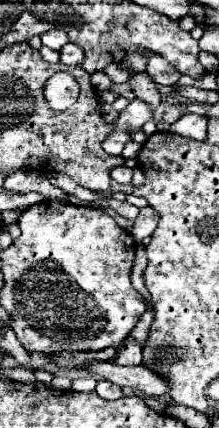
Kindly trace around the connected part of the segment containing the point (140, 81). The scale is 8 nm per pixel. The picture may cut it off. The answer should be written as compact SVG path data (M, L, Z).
M147 73L143 75L131 75L131 81L129 81L129 87L133 89L135 97L145 101L147 107L151 111L155 111L155 107L161 103L161 95L157 91L157 85L151 81L151 77Z

